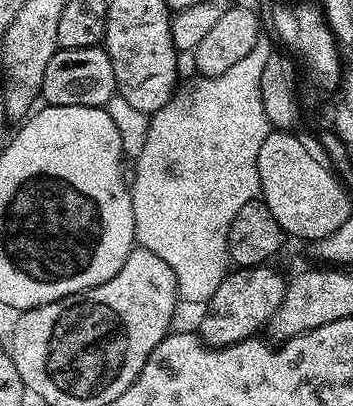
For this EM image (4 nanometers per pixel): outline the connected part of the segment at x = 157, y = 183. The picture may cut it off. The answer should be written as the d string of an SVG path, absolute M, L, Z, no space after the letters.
M263 37L259 41L255 41L255 49L251 49L251 53L247 53L247 57L243 57L243 61L239 61L234 67L227 69L227 73L210 79L198 78L196 80L198 83L190 89L189 95L174 94L166 107L152 112L149 116L147 141L144 142L143 151L135 159L138 172L131 188L133 212L135 213L135 233L137 234L136 242L151 253L155 253L155 257L163 257L163 261L167 261L167 265L171 265L177 282L177 294L184 302L186 299L189 303L208 304L209 299L215 293L215 289L219 289L219 285L231 270L231 260L227 249L227 233L231 229L231 221L235 221L235 213L239 213L239 209L243 209L243 205L247 205L260 196L259 148L262 147L263 141L267 141L271 128L267 121L267 113L263 109L263 93L259 93L259 80L263 78L263 65L267 65L267 57L274 54L275 47L268 43L268 38Z

